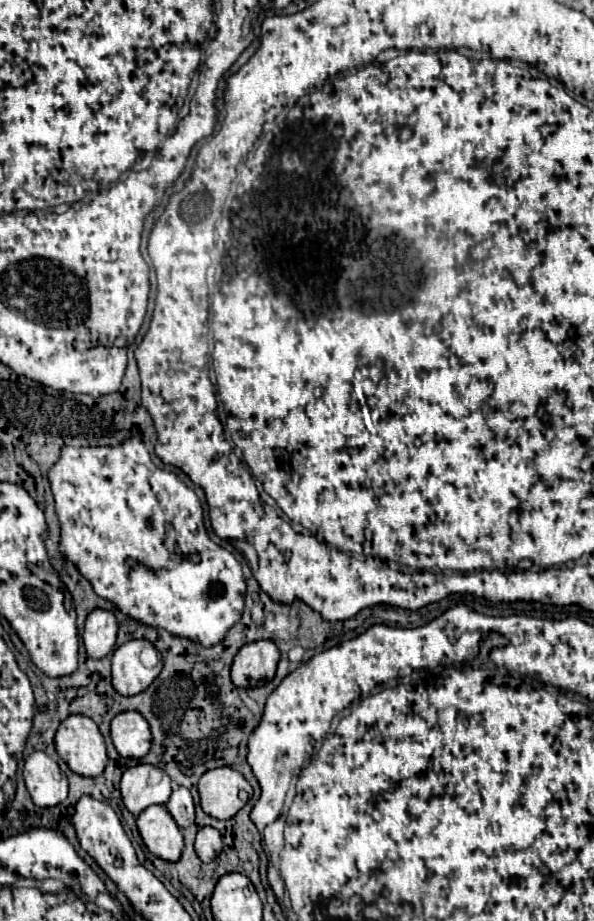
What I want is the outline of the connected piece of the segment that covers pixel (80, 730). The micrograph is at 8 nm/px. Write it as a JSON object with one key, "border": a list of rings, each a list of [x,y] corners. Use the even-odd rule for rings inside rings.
{"border":[[[71,715],[59,725],[55,747],[59,757],[77,775],[97,777],[107,765],[103,735],[85,715]]]}

